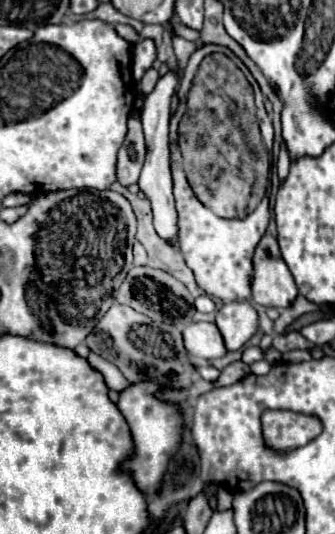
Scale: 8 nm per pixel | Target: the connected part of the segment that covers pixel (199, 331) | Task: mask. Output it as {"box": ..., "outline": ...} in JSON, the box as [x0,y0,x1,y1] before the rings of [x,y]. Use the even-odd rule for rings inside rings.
{"box":[184,322,228,360],"outline":[[[196,322],[188,326],[184,330],[184,346],[190,356],[202,358],[202,360],[222,358],[228,352],[218,326],[210,322]]]}

